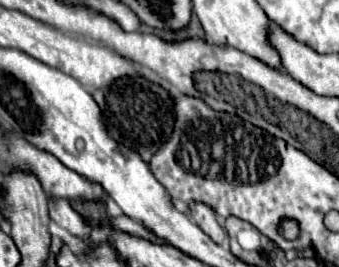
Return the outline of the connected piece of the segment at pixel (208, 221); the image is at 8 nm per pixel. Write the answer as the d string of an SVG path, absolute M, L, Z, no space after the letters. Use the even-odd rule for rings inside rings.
M189 202L189 214L195 220L195 224L215 242L215 244L223 244L225 240L225 228L219 224L219 220L215 218L215 212L205 206L205 204L195 204Z

